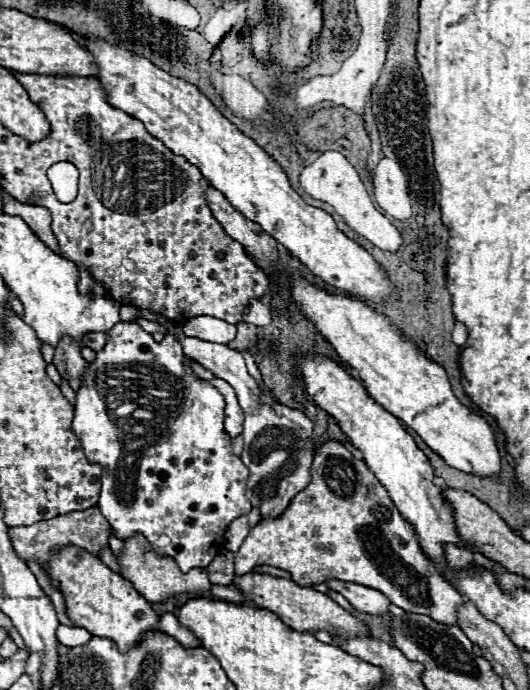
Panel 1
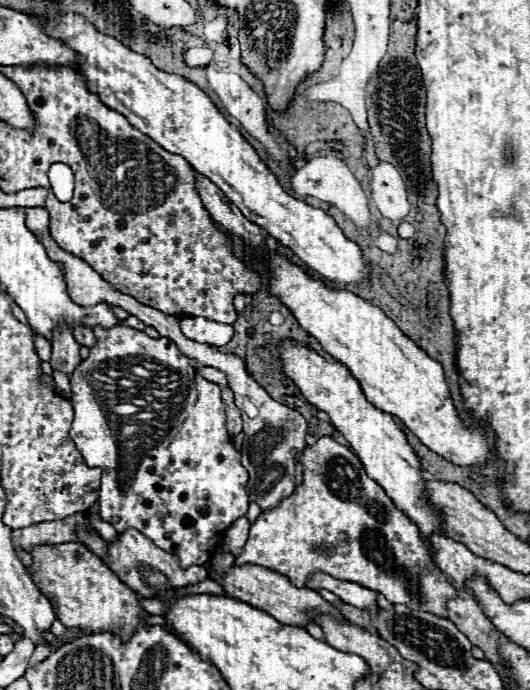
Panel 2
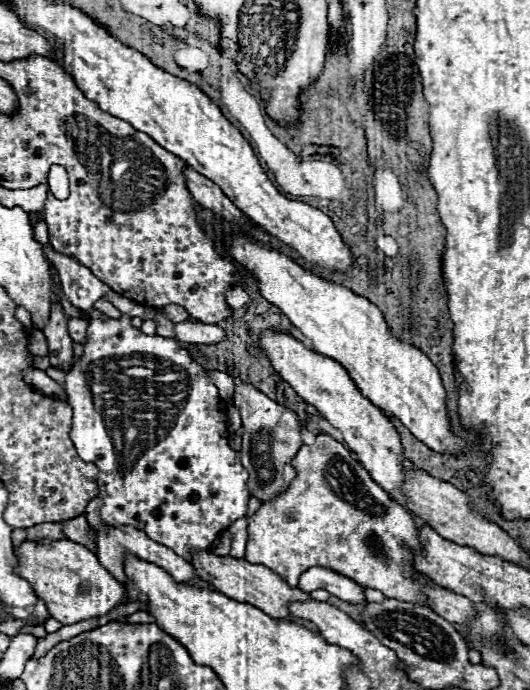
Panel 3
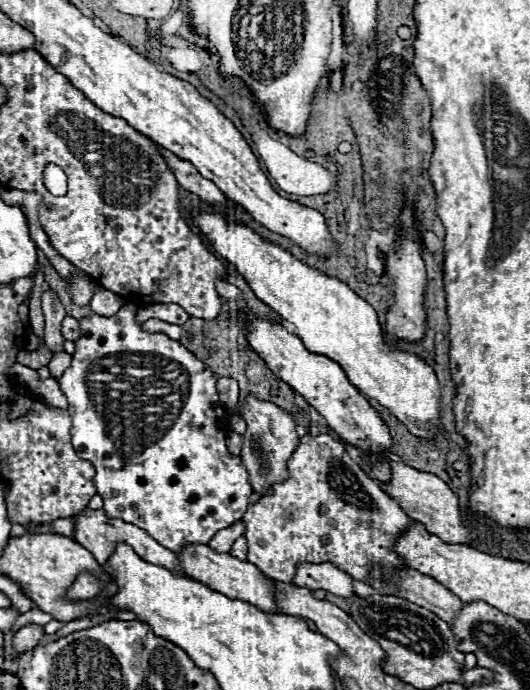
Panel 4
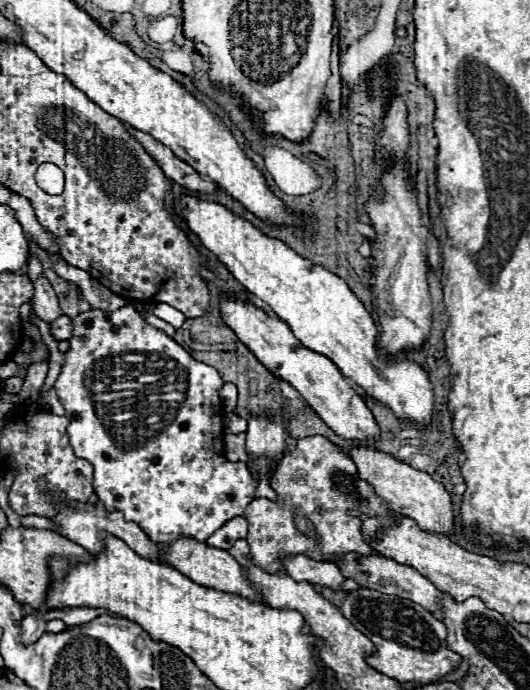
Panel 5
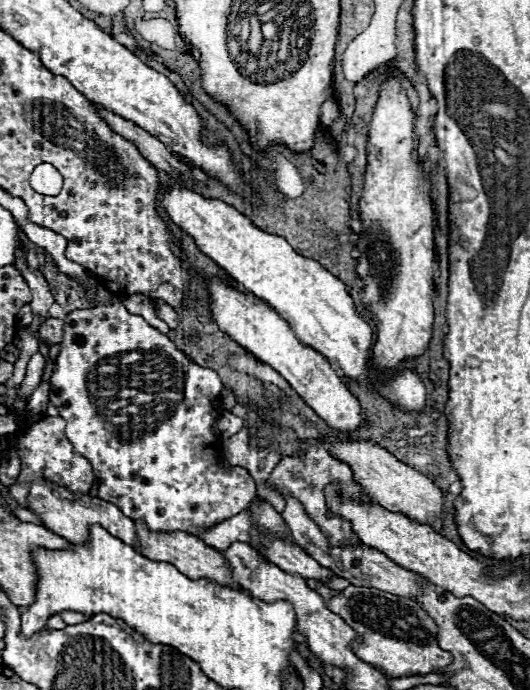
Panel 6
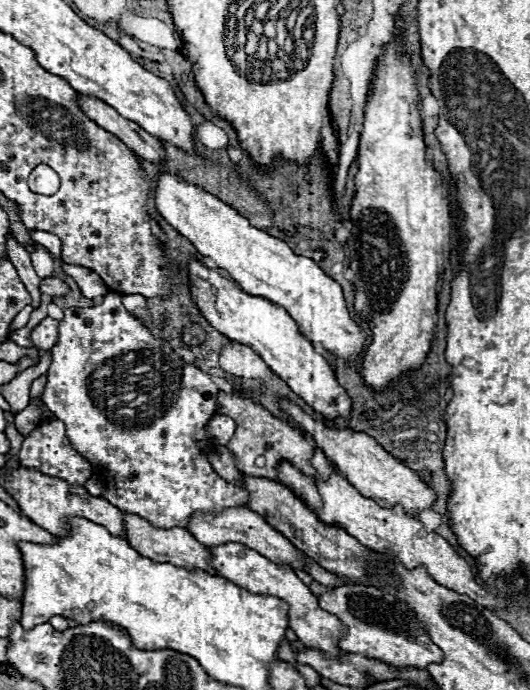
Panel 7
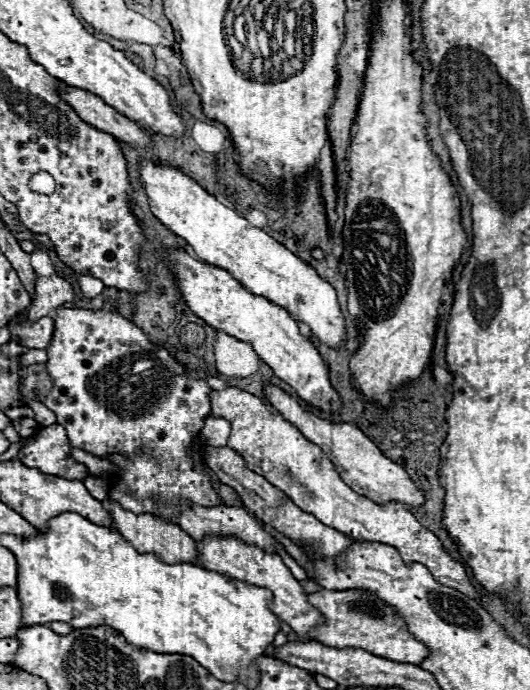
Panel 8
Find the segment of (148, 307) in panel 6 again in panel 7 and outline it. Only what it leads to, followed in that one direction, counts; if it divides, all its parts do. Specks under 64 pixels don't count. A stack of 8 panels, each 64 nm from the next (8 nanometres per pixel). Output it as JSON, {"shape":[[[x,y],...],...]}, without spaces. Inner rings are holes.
{"shape":[[[128,294],[122,298],[122,304],[126,306],[126,310],[134,316],[140,316],[144,320],[148,320],[148,308],[146,308],[146,298],[138,296],[138,294]]]}

